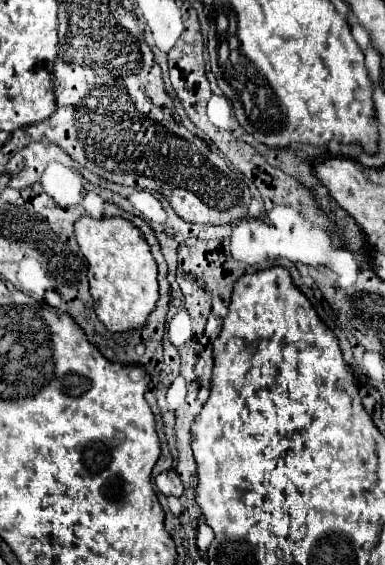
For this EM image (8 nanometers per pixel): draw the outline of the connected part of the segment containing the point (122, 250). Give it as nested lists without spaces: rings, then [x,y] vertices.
[[[80,218],[74,226],[80,252],[88,260],[90,294],[98,320],[110,332],[128,332],[146,326],[158,302],[158,270],[142,232],[124,218]]]

